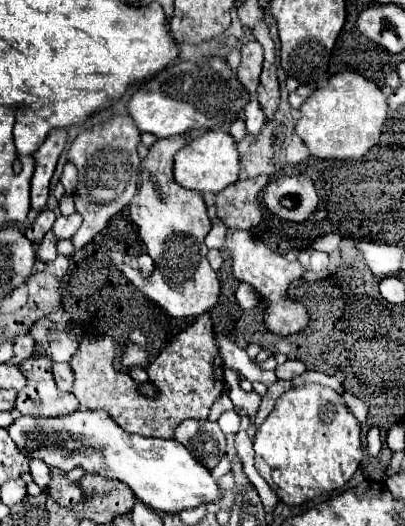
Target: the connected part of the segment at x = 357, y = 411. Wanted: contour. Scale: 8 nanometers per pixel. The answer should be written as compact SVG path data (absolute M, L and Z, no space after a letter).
M346 391L343 394L343 399L347 407L359 421L359 425L362 428L367 419L367 413L368 413L367 405L365 405L363 401L361 401L360 399L358 399L357 397L353 396L352 394Z

